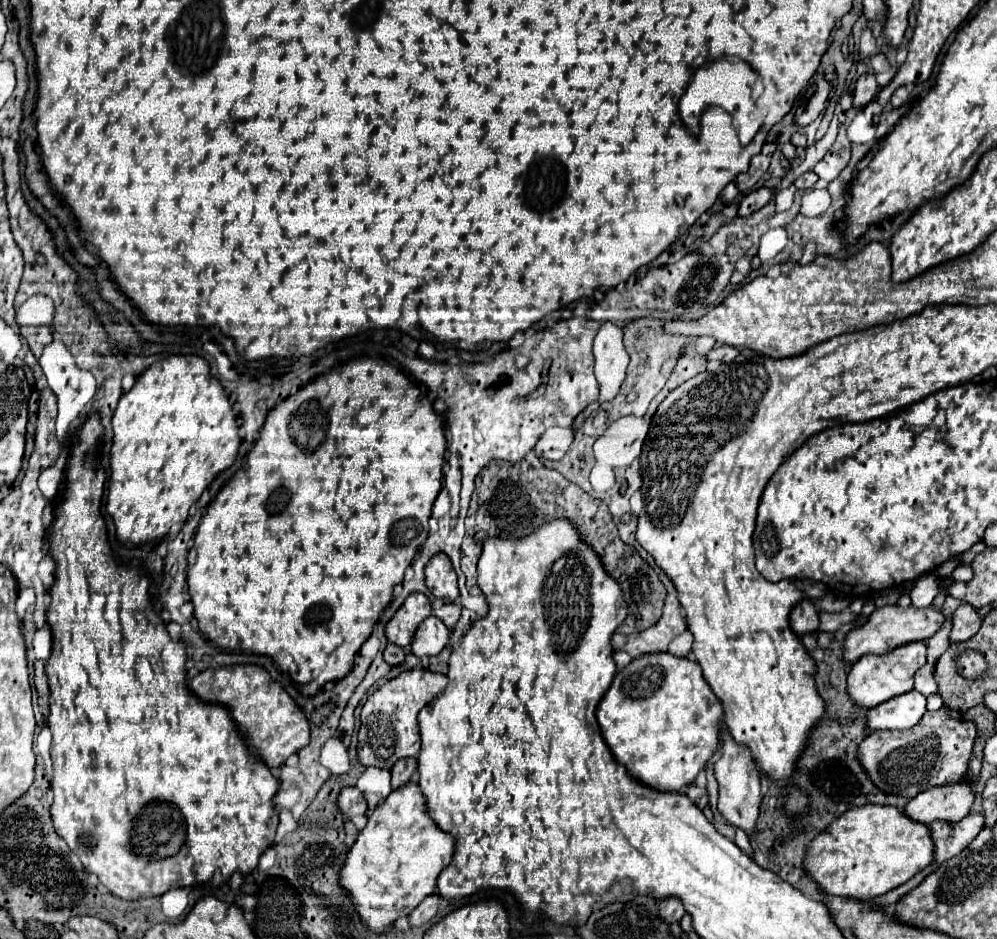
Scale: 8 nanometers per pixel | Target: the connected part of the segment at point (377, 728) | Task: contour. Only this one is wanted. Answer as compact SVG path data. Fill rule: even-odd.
M413 668L401 672L397 678L377 688L361 708L361 728L357 756L363 766L391 768L399 758L417 756L421 746L421 734L417 730L417 714L447 686L447 676L431 672L427 668Z

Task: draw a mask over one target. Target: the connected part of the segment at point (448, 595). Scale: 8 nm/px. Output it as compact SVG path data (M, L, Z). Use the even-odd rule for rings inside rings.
M435 554L425 566L425 582L433 596L443 598L445 602L455 602L459 596L457 574L451 566L451 560L445 554Z

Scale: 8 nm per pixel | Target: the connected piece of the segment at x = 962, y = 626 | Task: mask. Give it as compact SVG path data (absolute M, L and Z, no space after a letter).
M969 604L959 606L953 612L953 632L951 632L951 642L963 642L969 640L973 634L977 634L977 630L981 628L981 616L977 614L975 608L971 608Z

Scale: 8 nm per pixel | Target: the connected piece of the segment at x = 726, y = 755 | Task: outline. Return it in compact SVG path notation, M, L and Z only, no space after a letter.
M729 734L723 736L723 756L715 762L715 778L719 782L719 812L731 826L741 828L749 836L753 836L757 832L755 826L759 820L759 806L761 806L759 772L755 770L749 750L735 744L735 740Z

